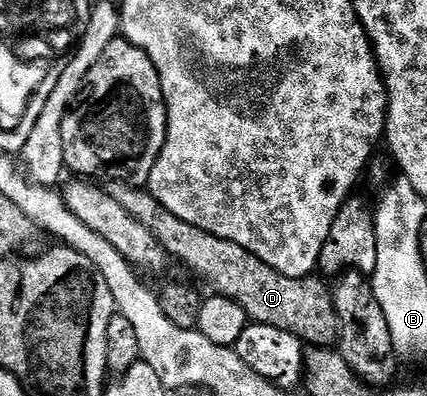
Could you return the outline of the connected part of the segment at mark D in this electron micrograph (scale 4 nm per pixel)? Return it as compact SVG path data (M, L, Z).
M130 184L114 186L117 187L112 187L113 198L155 236L166 255L186 262L210 286L209 290L214 295L227 297L241 305L250 323L282 329L309 346L332 347L338 341L339 327L333 295L330 287L325 287L317 276L283 276L283 272L271 268L259 260L259 256L247 252L247 248L195 228L195 224L187 224L187 220L179 220L179 216L175 216L175 212L167 212L167 208L163 208L163 204L159 204L148 189Z

